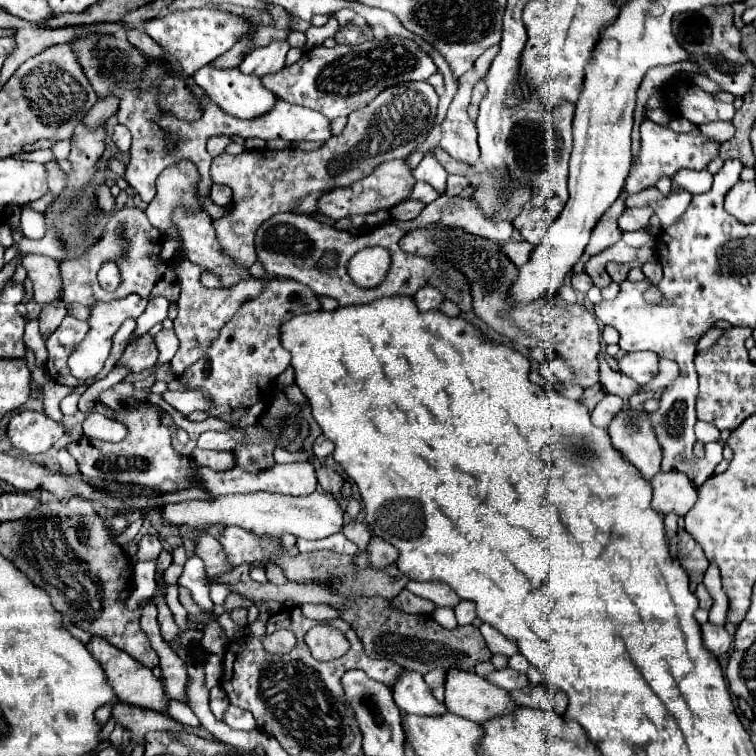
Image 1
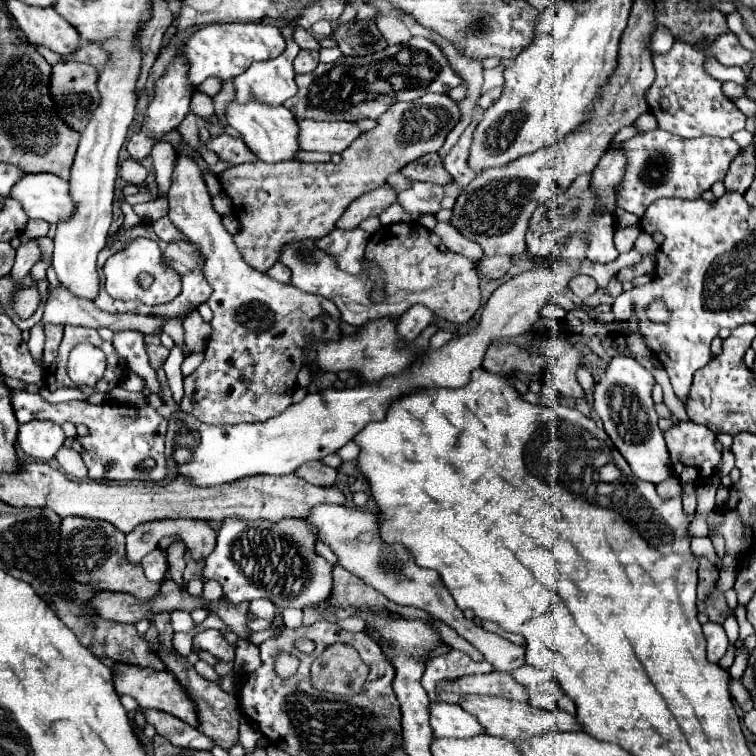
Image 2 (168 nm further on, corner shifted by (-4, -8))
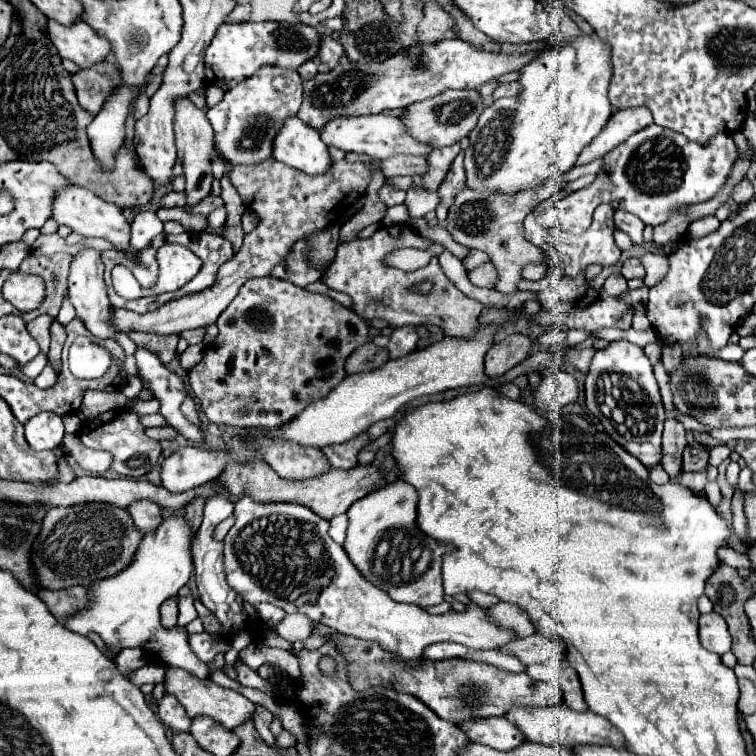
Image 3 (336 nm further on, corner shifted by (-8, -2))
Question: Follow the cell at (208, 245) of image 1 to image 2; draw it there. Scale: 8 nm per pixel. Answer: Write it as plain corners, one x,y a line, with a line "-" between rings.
186,149
176,151
168,201
170,221
188,237
190,243
196,243
196,247
200,247
200,253
206,257
204,275
214,289
212,297
208,299
214,317
210,321
212,335
204,351
206,357
202,365
184,379
184,397
180,407
182,411
194,415
200,423
206,425
268,421
292,405
292,393
296,391
298,371
308,363
308,355
304,355
304,349
316,341
338,341
342,337
340,311
336,311
336,305
328,299
308,295
292,285
278,283
270,279
266,273
260,273
244,263
242,255
238,253
232,241
232,235
222,225
222,217
216,215
216,211
212,211
210,193
204,183
200,165
192,155
188,155

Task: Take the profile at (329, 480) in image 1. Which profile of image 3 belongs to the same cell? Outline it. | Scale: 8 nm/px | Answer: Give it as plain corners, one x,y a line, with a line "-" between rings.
264,441
262,445
268,465
280,477
308,479
308,477
318,477
320,473
332,469
320,449
308,449
294,443
272,443
272,441

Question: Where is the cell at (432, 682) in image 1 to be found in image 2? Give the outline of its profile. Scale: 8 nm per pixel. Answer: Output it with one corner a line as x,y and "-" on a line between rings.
448,651
446,655
436,655
426,663
426,671
422,677
422,685
428,693
428,697
434,701
438,681
442,679
458,679
464,675
476,675
476,673
492,673
496,671
490,663
486,661
472,661
470,655
462,651

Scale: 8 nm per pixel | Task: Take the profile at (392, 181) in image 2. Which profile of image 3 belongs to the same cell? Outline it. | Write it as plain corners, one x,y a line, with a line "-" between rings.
386,183
386,185
380,189
380,199
382,199
388,207
392,207
392,205
402,203
402,201
406,199
406,193
404,193
402,189
396,189
394,185

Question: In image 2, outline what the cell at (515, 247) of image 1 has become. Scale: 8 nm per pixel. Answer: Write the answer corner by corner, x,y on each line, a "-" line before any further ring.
494,255
494,257
484,257
478,263
476,271
478,271
478,277
488,279
488,281
494,281
494,279
502,279
508,273
510,265
512,265
512,261
508,261
506,257

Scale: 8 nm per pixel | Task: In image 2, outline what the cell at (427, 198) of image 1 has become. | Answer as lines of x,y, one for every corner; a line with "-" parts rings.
394,203
394,205
390,205
382,215
380,215
380,221
382,221
382,225
390,225
390,223
406,223
406,215
404,215
404,209
398,205
398,203

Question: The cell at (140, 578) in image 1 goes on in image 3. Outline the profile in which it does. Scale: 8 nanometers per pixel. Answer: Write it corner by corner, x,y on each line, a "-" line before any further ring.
140,647
122,649
122,651
118,653
118,657
114,659
114,663
118,665
120,673
124,675
124,673
128,673
128,671
132,671
132,669
138,669
138,667
146,665
146,653
144,653
144,649
140,649

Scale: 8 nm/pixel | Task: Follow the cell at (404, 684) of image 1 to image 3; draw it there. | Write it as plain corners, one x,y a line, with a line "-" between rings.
486,717
480,721
458,723
460,731
474,743
484,743
500,751
510,751
524,741
522,733
504,717

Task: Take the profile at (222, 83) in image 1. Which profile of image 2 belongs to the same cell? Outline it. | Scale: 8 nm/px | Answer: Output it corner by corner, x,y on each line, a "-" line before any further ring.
232,101
228,105
228,123
242,135
244,143
248,145
248,149
264,163
278,163
278,161
294,161
296,153
300,151
298,145
298,121
296,117
286,109
286,107
268,107
262,103
246,103
244,107
240,107
236,101

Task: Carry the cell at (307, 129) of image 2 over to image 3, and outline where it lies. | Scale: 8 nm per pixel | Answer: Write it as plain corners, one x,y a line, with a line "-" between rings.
382,113
380,115
360,115
360,117
334,117
320,129
320,137
326,145
338,147
342,151
366,153
366,155
378,157
378,159
388,159
398,153
428,155
432,151
432,147
408,137
408,133
404,133
404,125
398,121
398,117
388,117

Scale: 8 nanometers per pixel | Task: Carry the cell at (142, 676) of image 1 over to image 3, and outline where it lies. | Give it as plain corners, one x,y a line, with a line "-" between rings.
166,667
164,673
164,695
174,695
178,699
178,703
186,709
188,717
196,717
196,715
206,715
212,717
218,725
224,725
226,729
234,729
236,725
252,719
254,713
254,703
248,701
244,695
240,695
234,689
222,687
218,683
214,683
212,679
198,679
196,675
184,671
184,669
176,669
176,667

